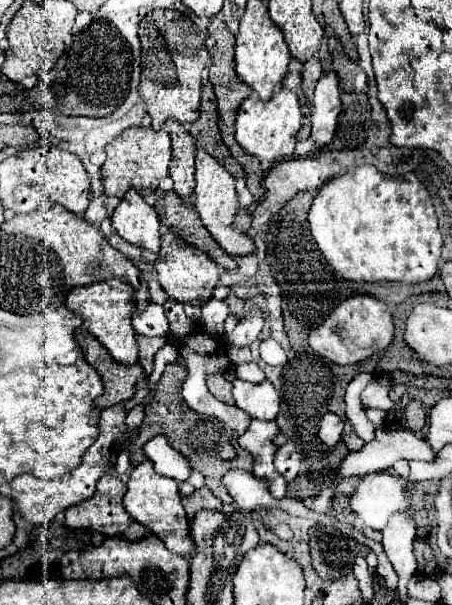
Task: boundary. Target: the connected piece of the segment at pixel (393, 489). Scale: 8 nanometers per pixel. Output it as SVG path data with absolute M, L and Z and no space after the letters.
M377 472L371 476L363 476L355 492L351 494L353 512L367 522L367 526L375 530L383 530L391 514L399 510L413 512L409 508L409 488L413 482L395 480L391 472Z

